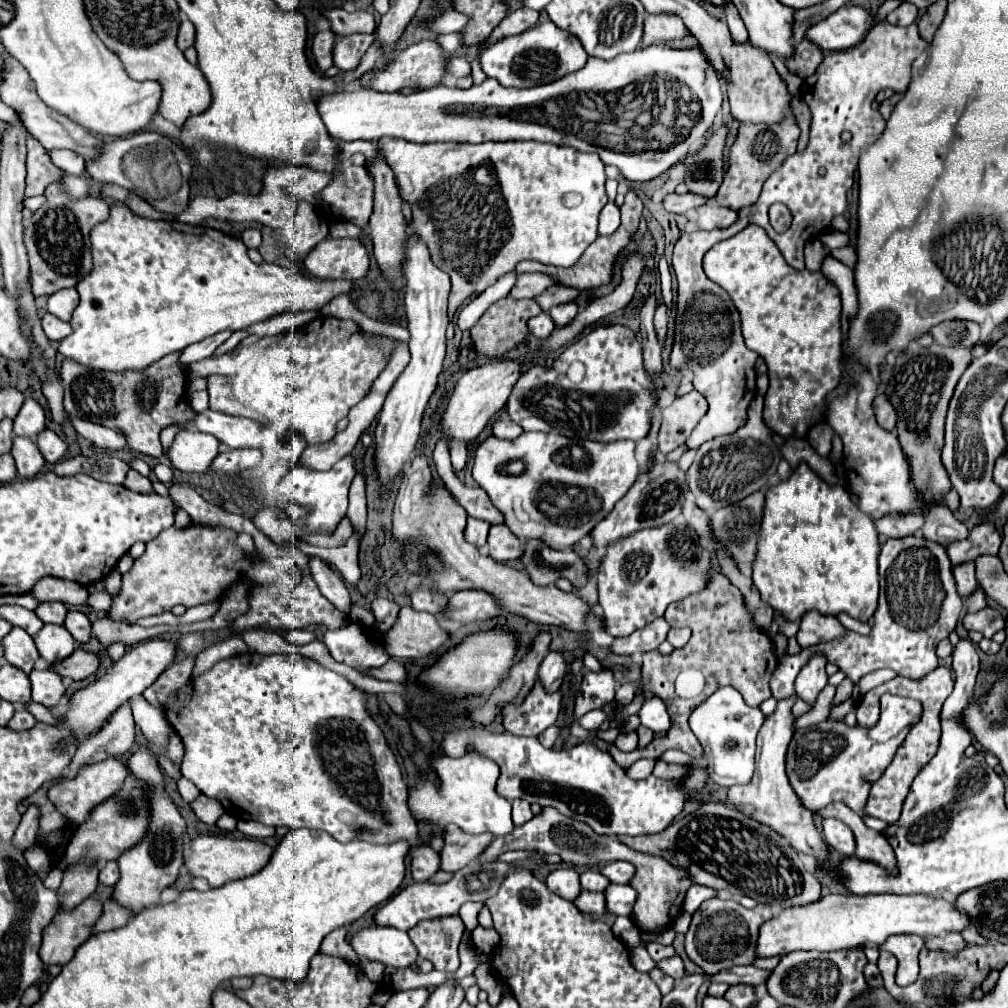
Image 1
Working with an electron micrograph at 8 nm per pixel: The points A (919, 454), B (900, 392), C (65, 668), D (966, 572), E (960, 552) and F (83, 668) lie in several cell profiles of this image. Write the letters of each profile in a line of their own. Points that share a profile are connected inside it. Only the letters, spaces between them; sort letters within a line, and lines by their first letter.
A B
C F
D
E

